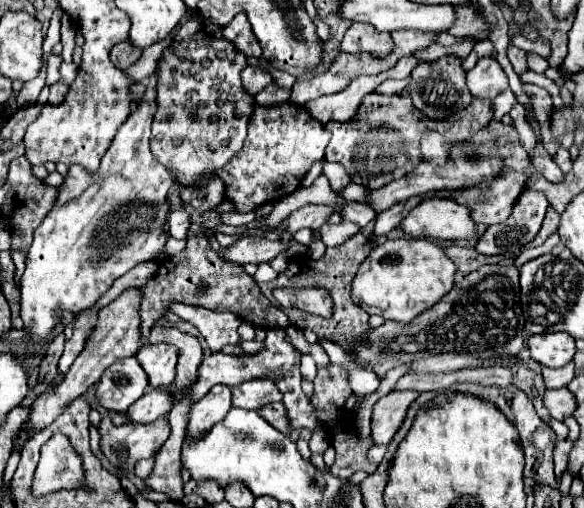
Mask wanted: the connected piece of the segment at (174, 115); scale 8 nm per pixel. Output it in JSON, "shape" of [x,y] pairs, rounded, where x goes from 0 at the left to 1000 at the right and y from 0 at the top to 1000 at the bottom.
{"shape":[[[348,33],[320,41],[272,116],[272,211],[262,238],[259,293],[293,333],[307,364],[337,364],[351,337],[378,333],[413,293],[426,219],[433,219],[437,203],[413,171],[413,140],[420,132],[420,108],[378,77],[378,53],[365,53]]]}

